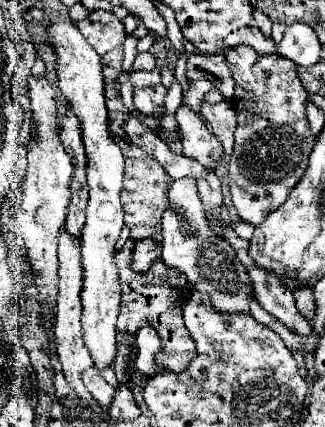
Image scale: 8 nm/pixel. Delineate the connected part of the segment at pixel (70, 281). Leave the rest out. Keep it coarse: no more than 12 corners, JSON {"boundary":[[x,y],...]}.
{"boundary":[[60,229],[56,353],[66,381],[90,397],[80,325],[80,237]]}

